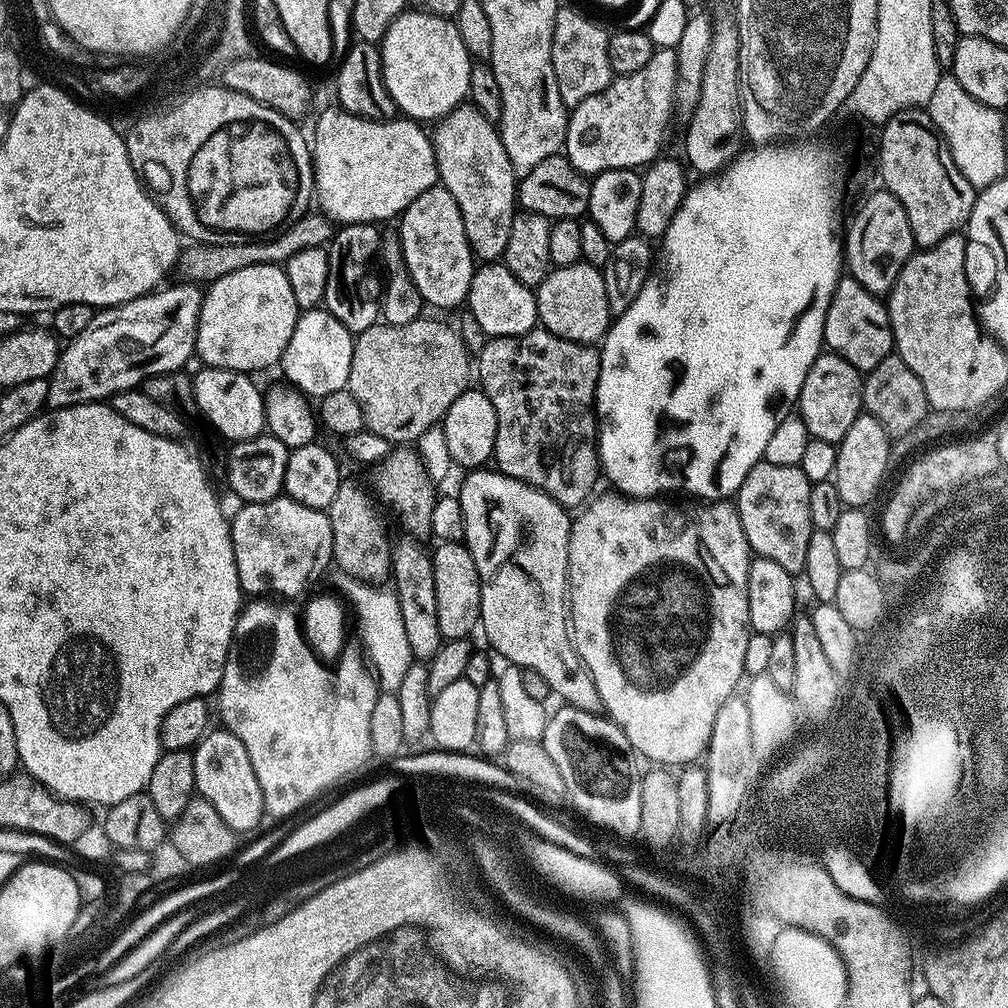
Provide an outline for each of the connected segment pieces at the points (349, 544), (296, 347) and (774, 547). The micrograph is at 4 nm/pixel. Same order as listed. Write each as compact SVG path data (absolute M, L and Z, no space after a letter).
M348 482L341 483L340 489L338 490L338 494L334 494L334 502L330 502L330 506L327 508L327 514L330 518L330 530L332 531L332 559L334 561L335 567L340 567L342 571L345 572L346 575L352 576L353 581L359 582L361 584L367 584L369 586L380 586L383 585L383 580L386 581L392 575L392 558L394 553L393 545L388 545L388 532L384 529L384 520L382 517L376 513L376 508L372 505L372 500L367 496L366 493L363 492L362 489L359 488L356 484L348 484Z
M323 307L309 308L297 315L294 334L290 334L290 342L286 342L283 379L309 398L334 394L334 390L348 387L353 354L354 334L351 330L342 326L342 322L338 322L338 318L331 316Z
M757 462L744 476L740 491L734 497L736 511L740 514L742 530L748 539L748 547L757 557L765 556L770 562L778 562L782 570L793 574L803 573L806 566L806 546L810 546L812 519L810 518L810 490L813 483L798 466L774 466Z

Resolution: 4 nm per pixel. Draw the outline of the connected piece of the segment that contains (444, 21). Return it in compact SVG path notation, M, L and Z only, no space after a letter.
M405 10L388 27L379 49L386 90L405 117L417 122L436 122L447 112L459 108L468 96L474 61L462 42L462 34L458 34L449 17L423 10Z

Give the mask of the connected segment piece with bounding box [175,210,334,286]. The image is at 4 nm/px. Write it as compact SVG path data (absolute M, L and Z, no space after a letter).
M312 210L303 216L294 226L287 228L281 236L255 244L202 244L193 243L192 248L185 247L177 260L175 271L180 272L179 279L192 285L207 286L218 278L226 278L226 274L234 274L234 270L246 270L246 266L255 264L283 265L298 250L318 248L327 245L334 235L333 221L319 211Z

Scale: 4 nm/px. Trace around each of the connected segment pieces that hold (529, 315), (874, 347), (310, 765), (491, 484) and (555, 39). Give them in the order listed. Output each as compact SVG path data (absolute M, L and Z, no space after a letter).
M484 262L473 271L466 308L472 311L485 337L521 336L537 327L536 293L527 288L503 262Z
M841 278L836 284L830 306L826 310L824 323L824 344L827 351L835 352L850 366L862 374L867 374L882 362L882 358L893 355L894 341L892 323L888 317L885 301L870 290L866 290L856 280Z
M312 596L304 605L300 602L281 602L276 598L256 598L253 604L245 603L236 617L236 629L232 635L232 649L228 651L228 661L224 663L224 673L220 679L218 697L220 696L220 716L224 719L223 727L232 732L246 746L250 754L250 766L258 774L258 786L262 786L264 811L269 817L290 818L299 808L304 808L319 792L324 792L335 780L356 772L372 756L370 742L370 713L374 711L374 702L378 695L378 680L366 659L366 649L359 635L348 636L349 609L345 601L336 596Z
M472 470L467 473L464 485L458 491L464 519L463 543L468 545L478 566L482 602L480 603L479 627L484 628L484 636L492 643L491 651L497 657L505 656L507 663L529 668L542 678L546 678L549 689L561 696L563 703L583 712L604 712L604 703L594 686L590 670L576 652L570 635L570 605L568 599L568 547L573 517L569 509L558 501L539 492L521 480L505 476L499 470Z
M557 7L552 35L552 65L554 78L558 78L562 102L568 109L577 108L586 102L586 98L606 90L606 86L612 83L614 73L610 66L608 37L609 33L603 32L590 17L572 8Z

